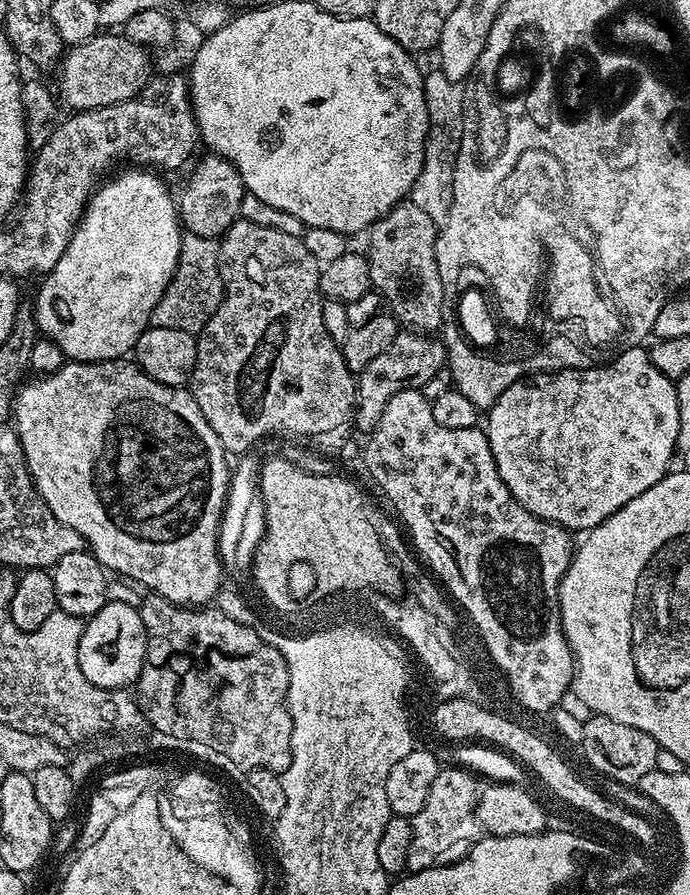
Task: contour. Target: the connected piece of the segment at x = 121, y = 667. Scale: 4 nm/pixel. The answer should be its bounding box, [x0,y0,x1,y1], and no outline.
[78,598,148,690]

